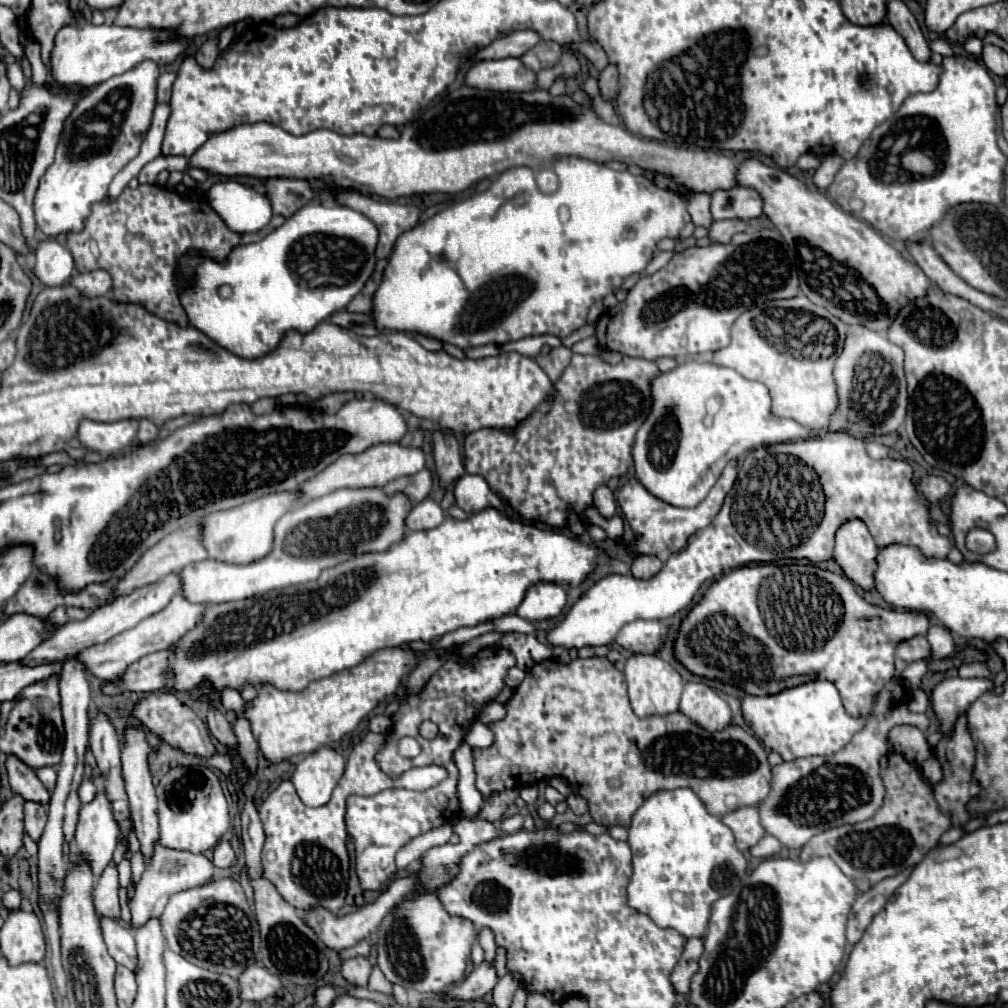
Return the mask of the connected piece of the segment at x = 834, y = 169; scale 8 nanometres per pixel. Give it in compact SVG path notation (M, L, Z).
M827 156L827 158L823 158L823 162L821 162L821 166L817 168L817 172L813 174L813 184L819 188L819 190L825 190L831 182L833 182L833 178L835 178L835 174L839 172L839 168L843 166L843 158L841 156Z

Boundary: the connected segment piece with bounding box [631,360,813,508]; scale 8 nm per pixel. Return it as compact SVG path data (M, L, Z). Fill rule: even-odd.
M685 360L679 362L673 370L661 372L655 376L655 380L651 380L651 400L651 412L635 434L635 444L631 448L637 480L653 496L659 496L659 500L679 508L697 506L715 486L727 462L737 460L739 456L761 446L807 438L813 434L795 420L781 418L771 412L771 394L767 386L745 380L735 370L717 366L713 362Z

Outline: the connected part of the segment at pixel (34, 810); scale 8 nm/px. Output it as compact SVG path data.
M25 802L25 832L37 842L43 834L47 822L47 812L45 806L35 804L35 802Z

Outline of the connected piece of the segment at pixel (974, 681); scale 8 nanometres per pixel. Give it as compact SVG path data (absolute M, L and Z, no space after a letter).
M951 676L939 682L933 690L933 710L941 720L941 730L951 728L957 714L965 712L983 692L995 684L989 678L959 678Z

